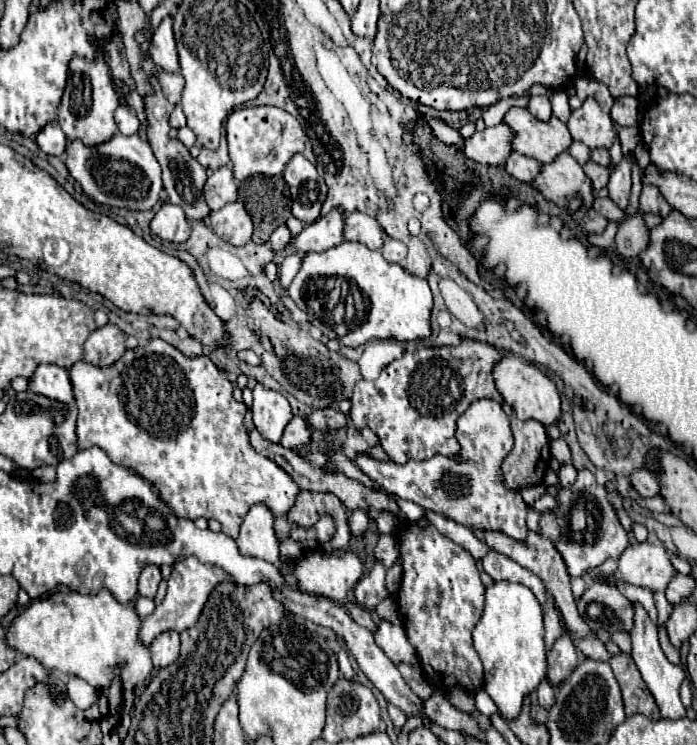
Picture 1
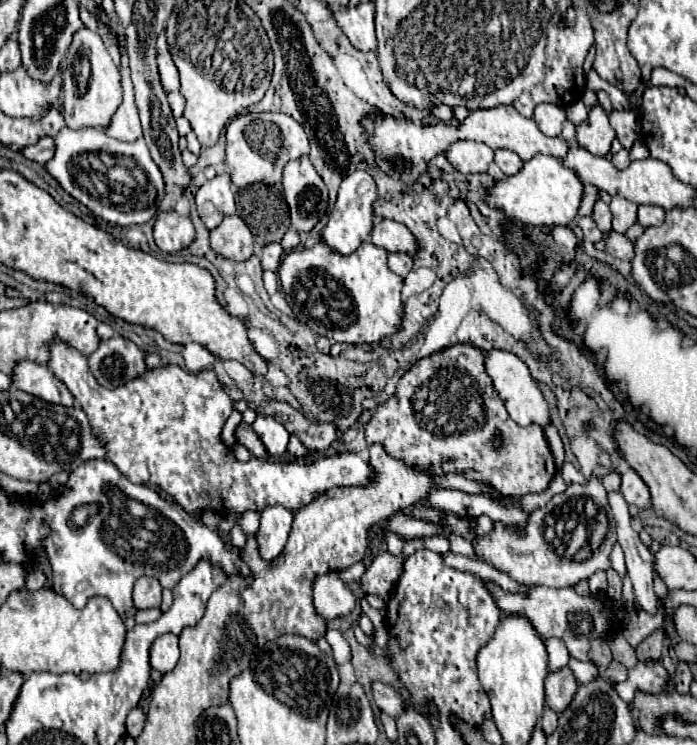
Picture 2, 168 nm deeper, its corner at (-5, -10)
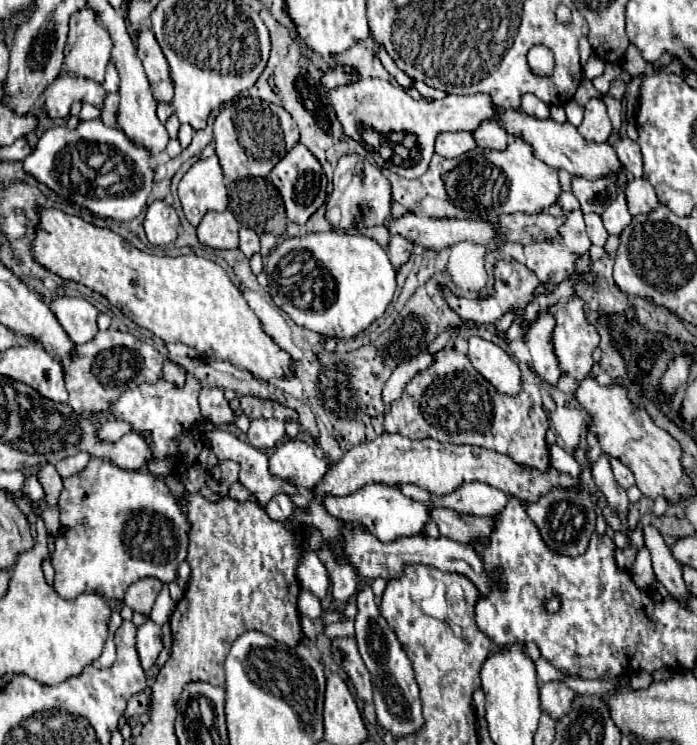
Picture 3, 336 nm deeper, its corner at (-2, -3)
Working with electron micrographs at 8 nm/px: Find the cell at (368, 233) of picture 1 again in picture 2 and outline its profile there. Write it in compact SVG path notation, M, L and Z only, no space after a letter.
M382 219L374 225L372 243L378 247L384 247L388 253L404 251L404 253L414 255L418 251L418 241L410 233L410 229L398 221L392 221L392 219L390 221Z

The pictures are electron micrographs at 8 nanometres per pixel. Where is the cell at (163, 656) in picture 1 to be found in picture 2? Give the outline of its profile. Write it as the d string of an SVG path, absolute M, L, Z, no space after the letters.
M164 633L152 643L150 665L160 673L172 671L178 659L180 659L180 649L178 649L178 637L174 633Z

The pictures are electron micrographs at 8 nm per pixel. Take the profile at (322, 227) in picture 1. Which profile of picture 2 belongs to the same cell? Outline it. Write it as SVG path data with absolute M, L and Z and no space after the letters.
M354 171L350 175L346 175L340 183L338 199L336 199L334 209L330 211L328 225L322 231L324 243L328 247L340 251L342 255L354 253L364 241L370 239L370 231L374 227L374 203L376 203L376 199L378 199L376 183L368 171Z

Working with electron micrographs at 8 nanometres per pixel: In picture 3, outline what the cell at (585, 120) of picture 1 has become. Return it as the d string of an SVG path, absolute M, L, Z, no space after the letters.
M591 98L585 104L585 118L579 126L579 132L585 140L591 142L607 142L611 134L611 120L607 116L607 108L599 98Z

